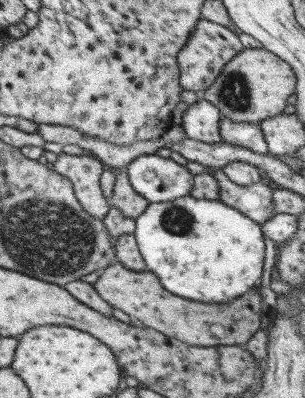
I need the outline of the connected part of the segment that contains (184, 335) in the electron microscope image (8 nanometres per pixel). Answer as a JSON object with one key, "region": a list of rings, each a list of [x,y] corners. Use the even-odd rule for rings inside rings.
{"region":[[[113,261],[98,272],[98,279],[91,286],[110,307],[120,309],[130,318],[134,317],[133,320],[137,324],[173,337],[189,346],[242,347],[260,326],[261,301],[258,284],[230,302],[198,303],[166,293],[166,289],[158,282],[157,277],[146,269],[140,272],[130,271],[121,263]],[[190,313],[200,313],[200,321]]]}

